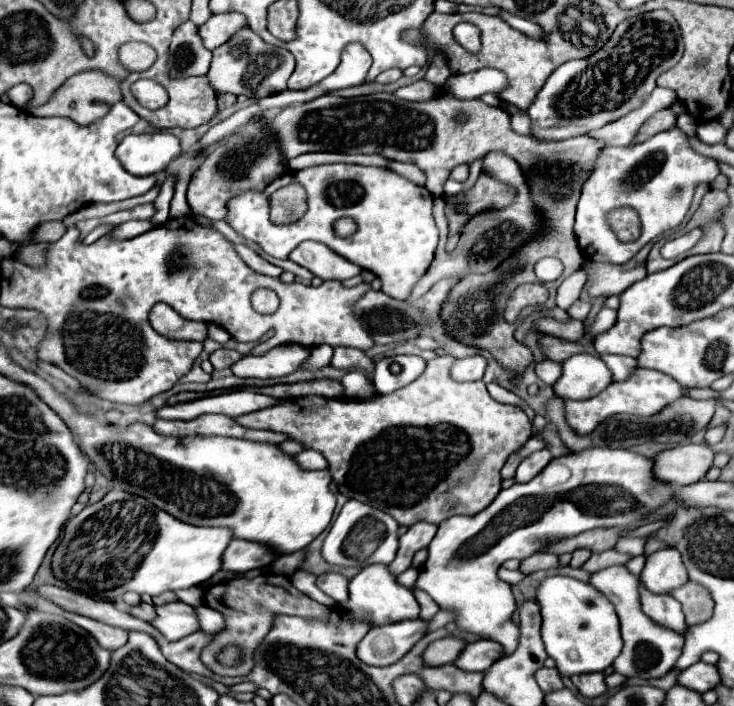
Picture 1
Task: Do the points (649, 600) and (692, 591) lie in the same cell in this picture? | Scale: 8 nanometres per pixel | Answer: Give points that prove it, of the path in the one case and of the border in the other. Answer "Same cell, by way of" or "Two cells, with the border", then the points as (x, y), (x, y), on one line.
Two cells, with the border (670, 594), (681, 604), (683, 615), (685, 616), (685, 619), (689, 621)

